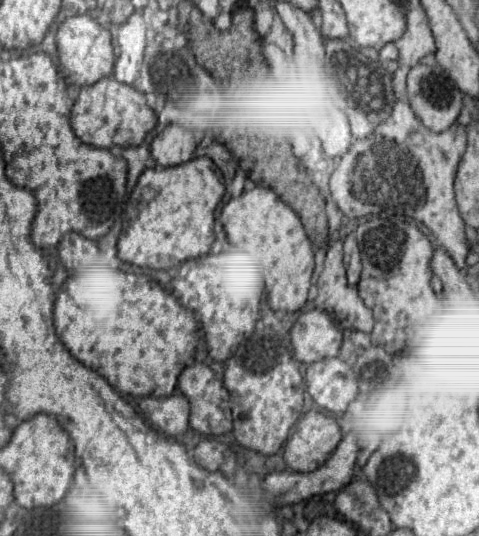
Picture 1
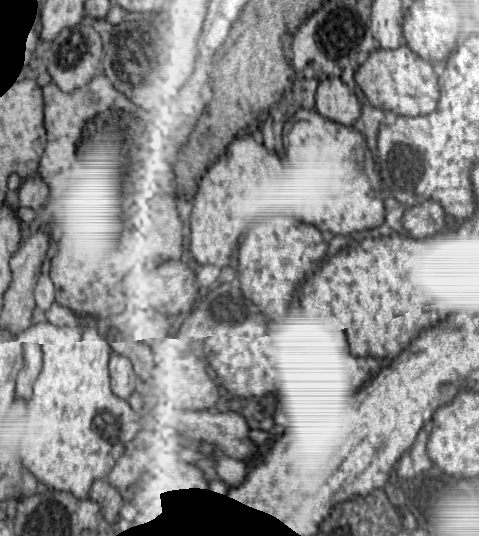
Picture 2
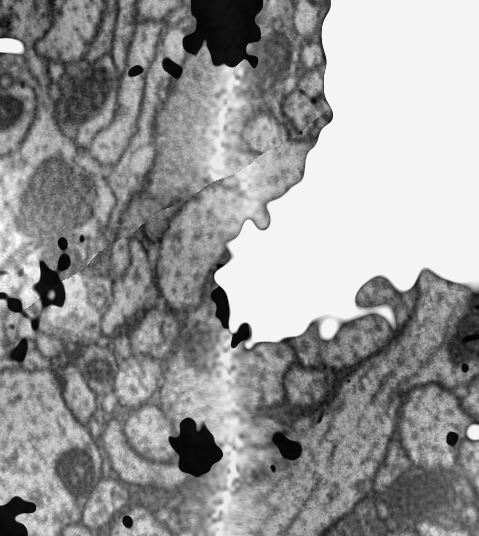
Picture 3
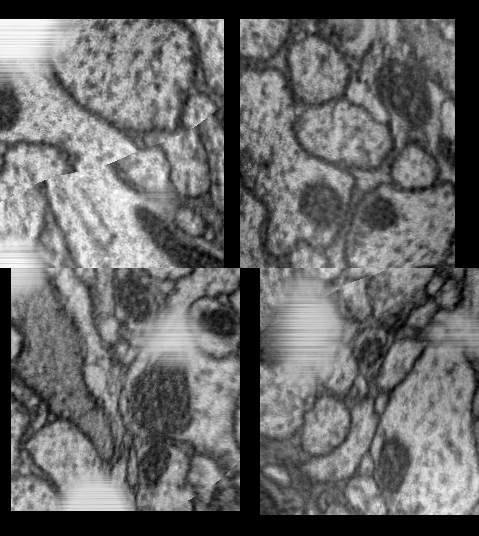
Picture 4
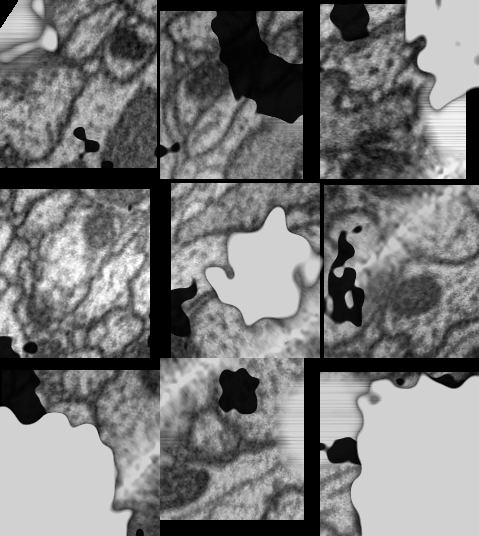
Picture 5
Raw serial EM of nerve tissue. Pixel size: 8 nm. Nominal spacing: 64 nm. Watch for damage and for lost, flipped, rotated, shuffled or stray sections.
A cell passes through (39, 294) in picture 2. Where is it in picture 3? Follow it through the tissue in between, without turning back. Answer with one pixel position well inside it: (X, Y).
(27, 330)

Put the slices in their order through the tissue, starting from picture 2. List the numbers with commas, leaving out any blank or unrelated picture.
2, 1, 3, 4, 5

